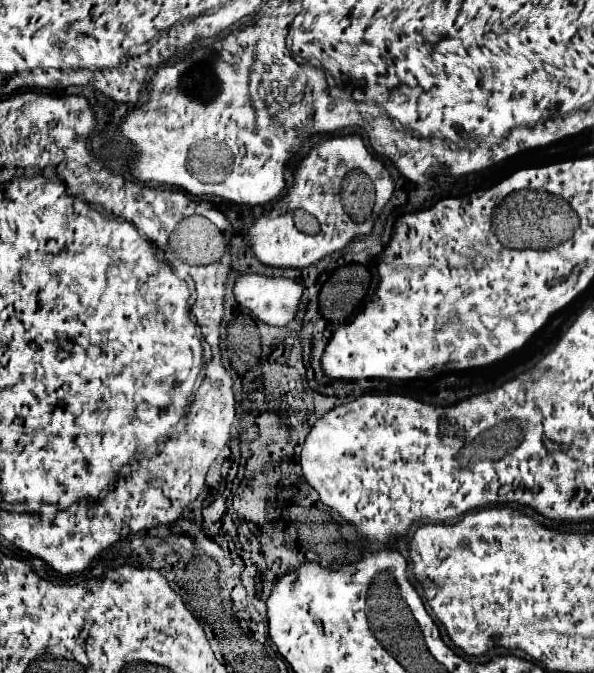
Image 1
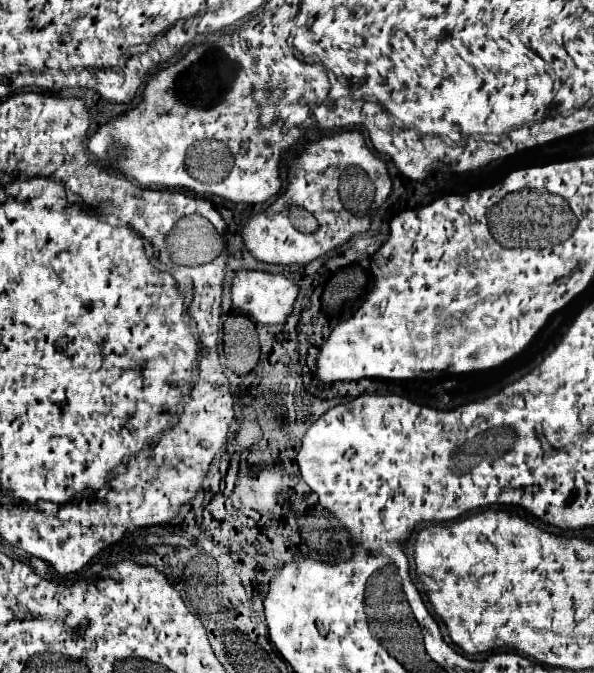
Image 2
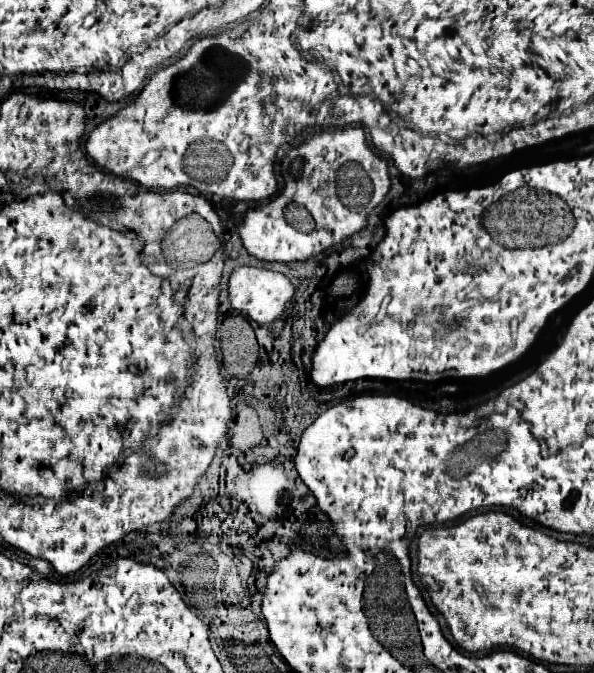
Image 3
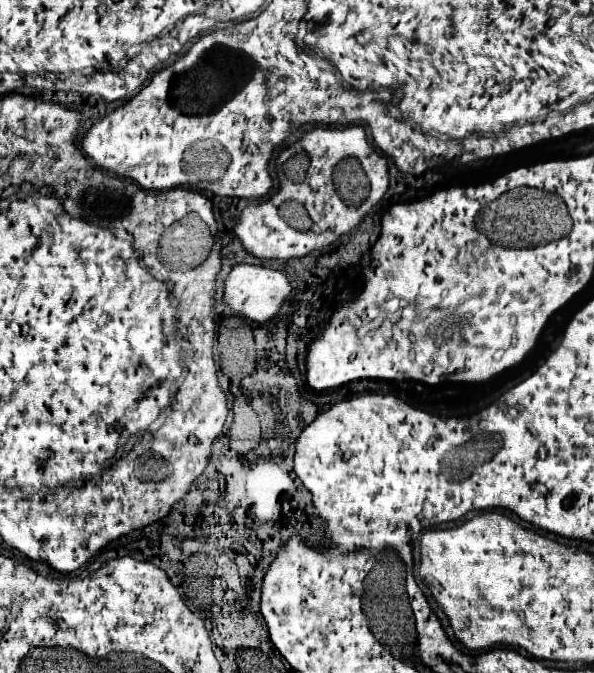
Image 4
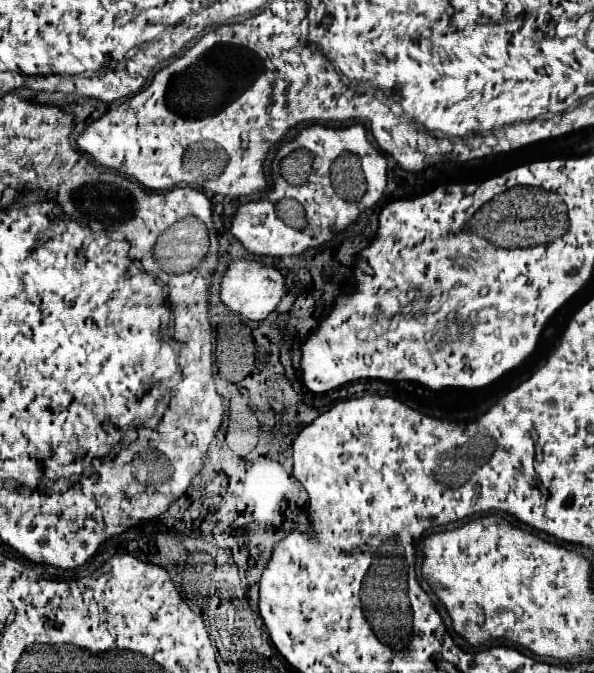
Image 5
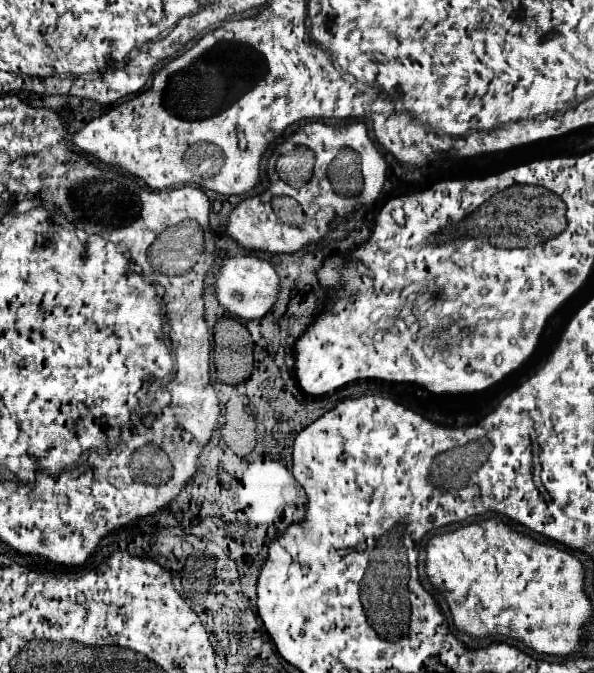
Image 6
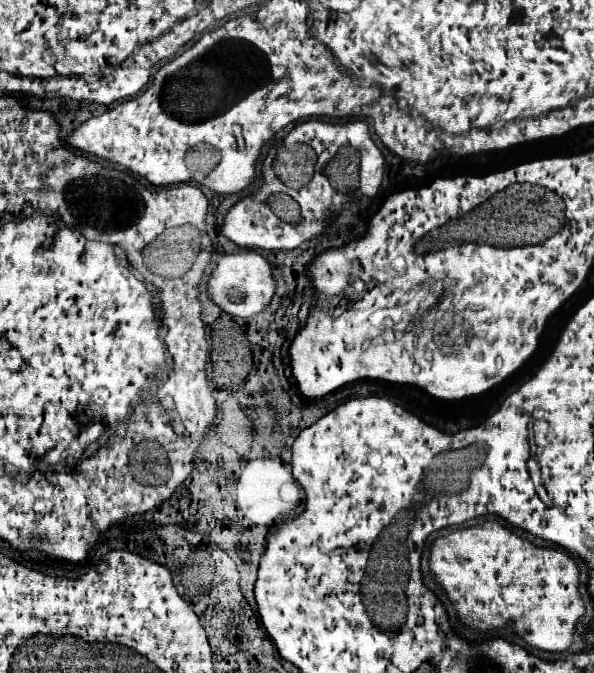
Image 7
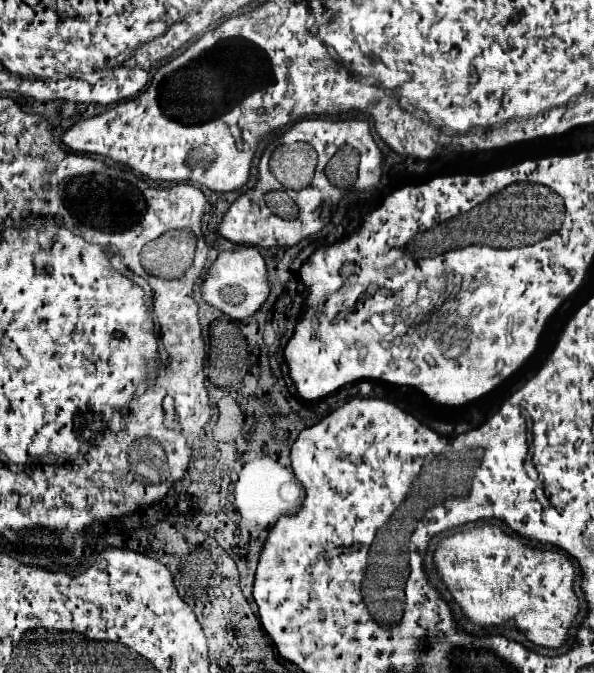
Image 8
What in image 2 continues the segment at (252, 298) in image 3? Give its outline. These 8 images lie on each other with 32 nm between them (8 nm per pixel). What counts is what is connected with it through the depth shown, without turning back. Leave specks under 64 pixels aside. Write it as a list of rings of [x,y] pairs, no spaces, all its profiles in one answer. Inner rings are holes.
[[[238,270],[232,278],[230,292],[232,292],[232,306],[248,314],[252,320],[260,324],[282,324],[286,322],[286,318],[294,308],[298,286],[282,274],[270,274],[260,270]]]

